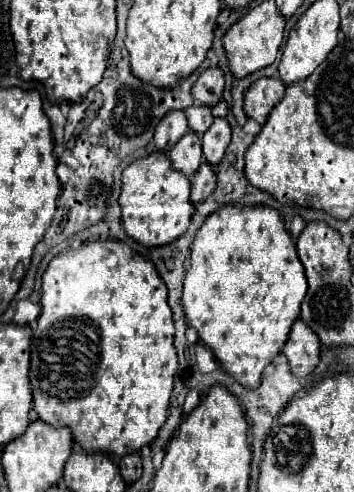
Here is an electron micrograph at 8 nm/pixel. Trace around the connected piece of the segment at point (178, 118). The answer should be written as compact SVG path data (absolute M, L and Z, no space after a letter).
M170 111L156 127L156 133L154 133L154 141L156 141L156 147L158 151L162 153L168 153L182 135L188 133L188 123L184 119L184 113L182 111Z

